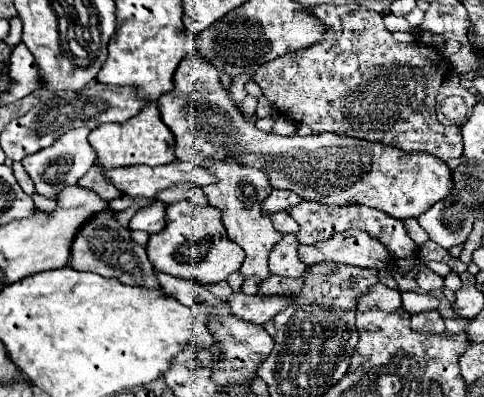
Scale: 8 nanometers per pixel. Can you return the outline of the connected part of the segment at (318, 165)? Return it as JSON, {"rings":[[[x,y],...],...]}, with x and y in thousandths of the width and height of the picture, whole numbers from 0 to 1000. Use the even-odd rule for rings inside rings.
{"rings":[[[388,141],[360,186],[360,227],[326,252],[335,302],[360,338],[372,403],[426,423],[430,403],[479,398],[500,418],[537,423],[554,438],[562,474],[603,479],[620,504],[674,519],[748,514],[822,554],[864,549],[888,514],[930,489],[930,423],[880,383],[831,383],[814,368],[690,338],[574,343],[533,327],[504,297],[455,212],[450,186],[417,141]]]}

